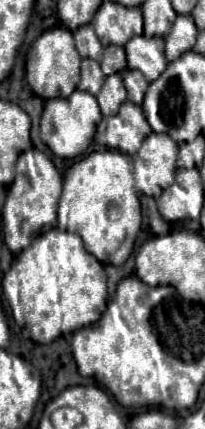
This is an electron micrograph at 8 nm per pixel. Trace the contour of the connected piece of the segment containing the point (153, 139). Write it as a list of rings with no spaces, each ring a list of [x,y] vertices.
[[[151,132],[141,150],[133,158],[133,174],[137,174],[137,190],[145,196],[159,198],[161,192],[175,182],[177,142],[167,134]]]

